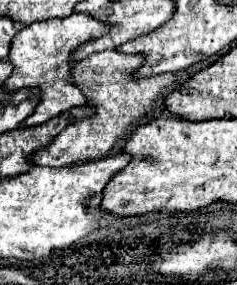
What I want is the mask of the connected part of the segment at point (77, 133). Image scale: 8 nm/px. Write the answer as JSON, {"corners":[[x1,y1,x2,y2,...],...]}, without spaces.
{"corners":[[104,50,80,60,74,66,72,76,74,76,74,82,82,88,82,92,86,92,88,104,96,108,96,116,66,126,66,130,60,132,48,148,32,156,32,162,38,166,60,168,60,166,72,166,78,162,106,158,108,152,114,148,114,144,124,136,128,136,144,120,144,116,148,116,154,110,156,102,168,96,178,84,176,72,166,72,150,78,138,76,138,70,142,68,142,64,144,64,144,56,122,54,118,50]]}

